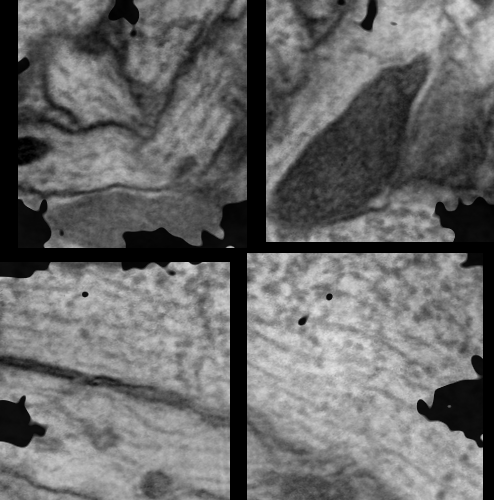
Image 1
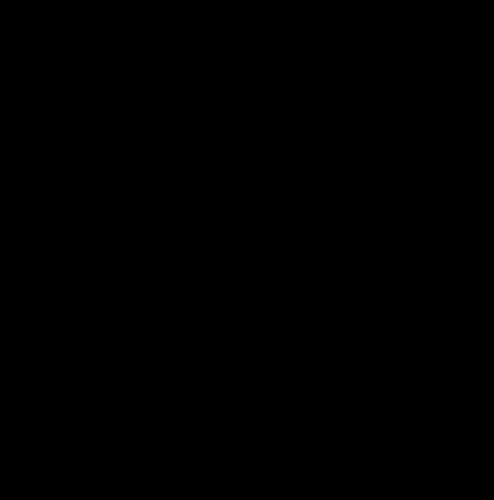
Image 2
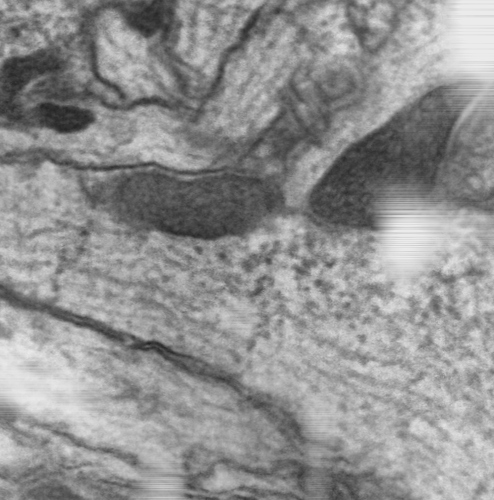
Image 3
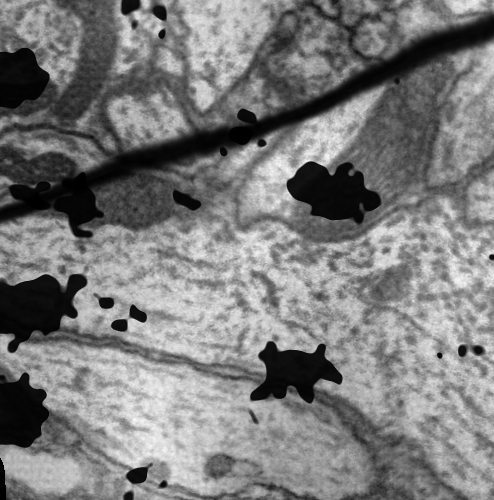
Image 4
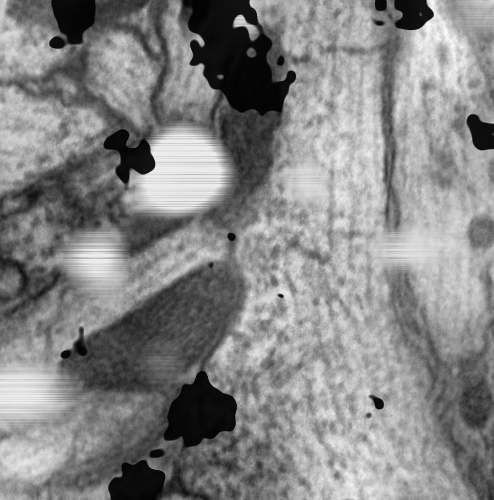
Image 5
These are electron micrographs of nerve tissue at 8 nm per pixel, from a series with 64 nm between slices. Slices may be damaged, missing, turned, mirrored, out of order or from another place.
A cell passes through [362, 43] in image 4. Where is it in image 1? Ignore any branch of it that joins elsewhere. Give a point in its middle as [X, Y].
[321, 5]

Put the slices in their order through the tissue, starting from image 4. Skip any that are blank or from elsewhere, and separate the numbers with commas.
4, 5, 1, 3

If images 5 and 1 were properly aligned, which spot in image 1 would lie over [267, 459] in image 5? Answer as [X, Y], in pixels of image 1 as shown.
[422, 298]

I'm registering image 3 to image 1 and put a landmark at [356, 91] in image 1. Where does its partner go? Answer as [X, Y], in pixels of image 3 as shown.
[400, 104]

